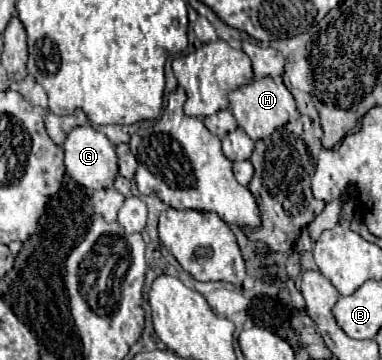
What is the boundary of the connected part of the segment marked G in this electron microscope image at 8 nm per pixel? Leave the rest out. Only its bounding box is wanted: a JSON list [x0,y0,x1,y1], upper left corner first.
[64,125,118,189]

